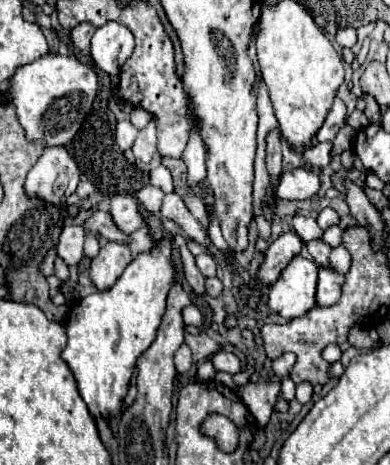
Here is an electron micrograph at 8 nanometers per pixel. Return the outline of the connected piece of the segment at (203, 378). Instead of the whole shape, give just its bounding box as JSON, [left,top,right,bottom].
[196,360,215,382]

